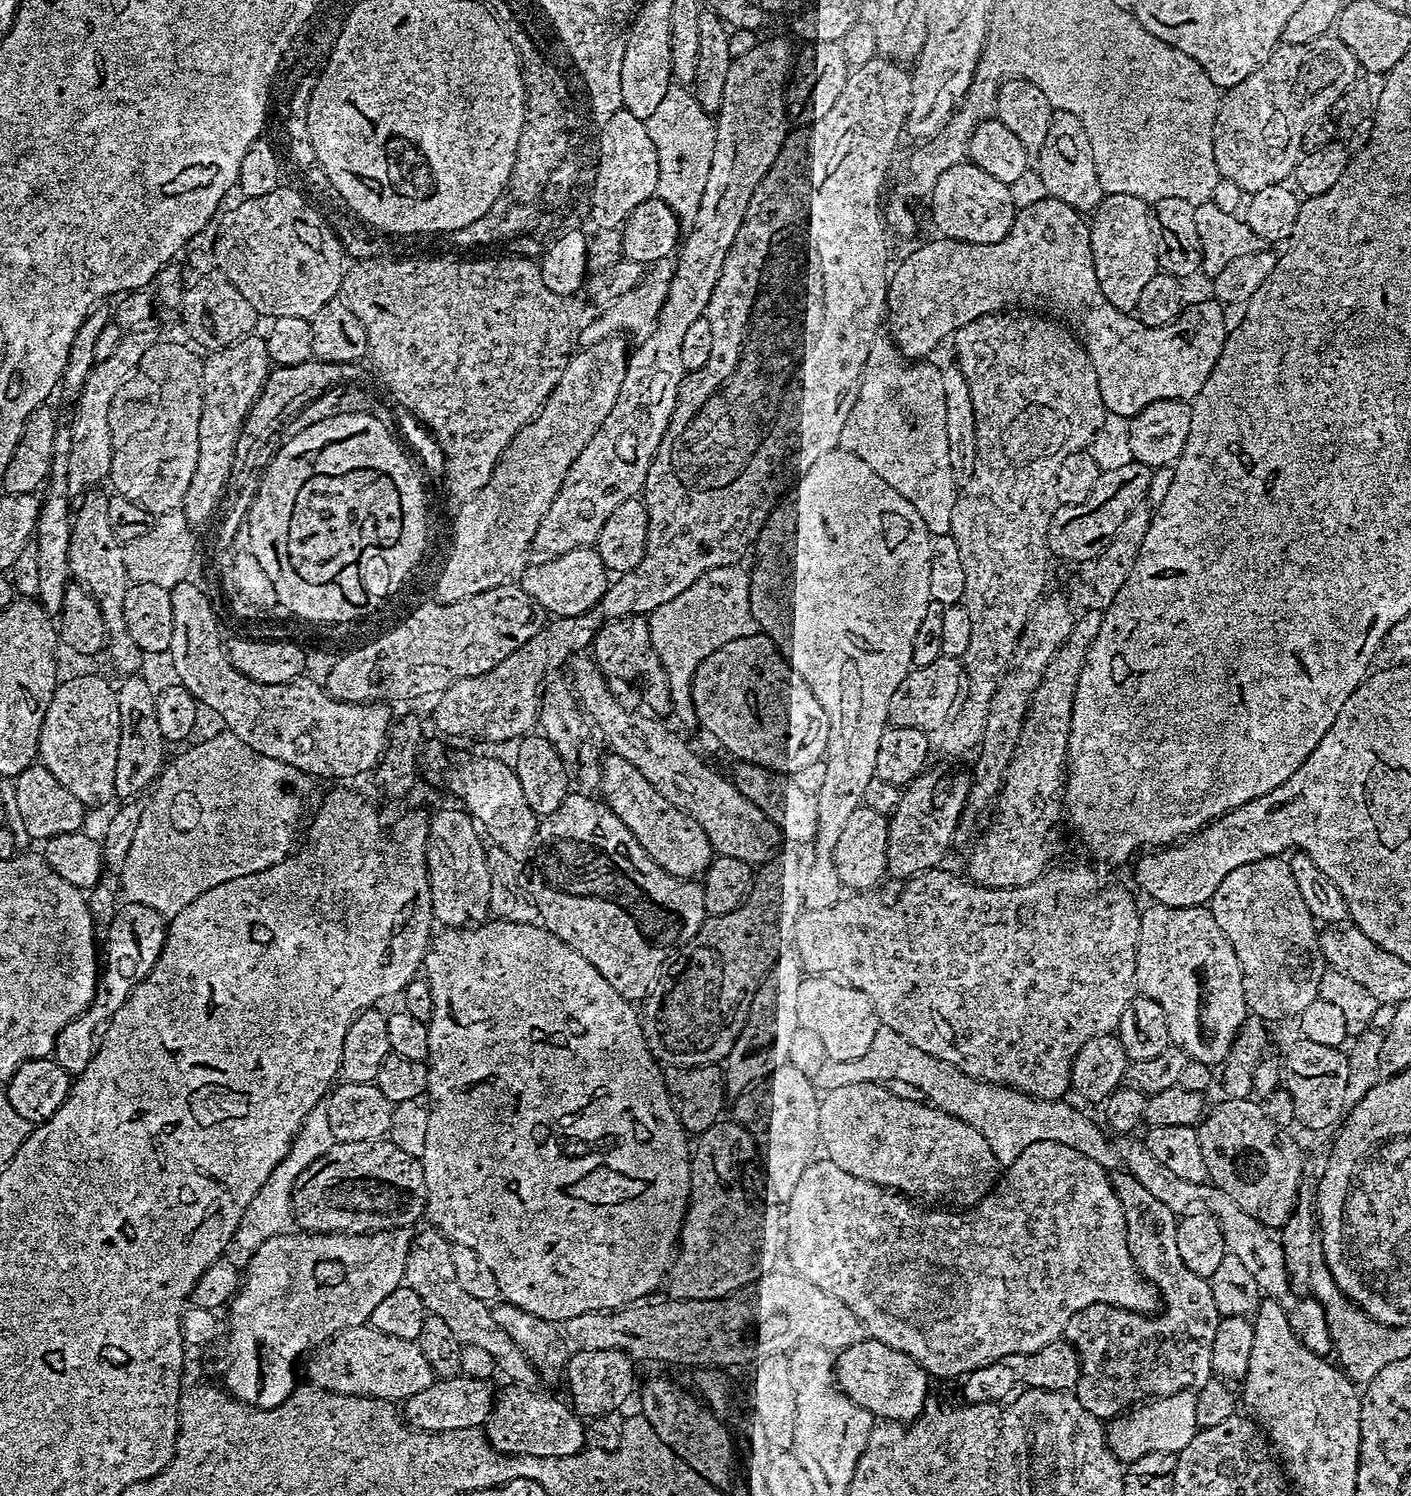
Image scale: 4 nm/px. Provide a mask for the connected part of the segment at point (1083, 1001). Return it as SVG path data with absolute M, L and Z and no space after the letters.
M1076 864L1073 868L1053 867L1034 882L1030 882L1030 886L1018 886L1017 888L987 888L981 884L974 883L972 880L968 879L967 875L960 874L960 876L955 876L954 873L947 872L946 869L947 867L944 866L931 868L922 874L912 876L909 880L899 881L899 884L896 887L900 888L884 888L885 886L877 886L871 890L860 890L855 894L845 895L834 906L826 906L826 910L814 910L813 908L810 908L801 912L798 922L792 931L792 938L790 941L796 957L800 959L800 964L804 967L805 973L814 976L832 977L843 984L848 984L850 987L856 987L858 990L862 990L862 993L866 994L866 996L870 998L870 1002L873 1003L874 1010L877 1011L877 1016L883 1027L894 1030L894 1034L902 1034L902 1038L906 1038L906 1042L910 1042L914 1046L918 1046L918 1050L926 1050L926 1054L930 1054L942 1062L950 1062L950 1066L962 1070L962 1074L966 1074L970 1078L974 1078L981 1082L1000 1084L1003 1088L1012 1088L1015 1092L1025 1092L1026 1095L1035 1096L1038 1100L1051 1100L1056 1102L1061 1098L1067 1097L1064 1095L1069 1095L1070 1092L1070 1085L1072 1083L1072 1063L1078 1052L1082 1050L1082 1046L1086 1046L1086 1042L1090 1042L1092 1038L1113 1035L1120 1027L1122 1014L1126 1014L1130 1002L1135 1000L1138 995L1138 989L1136 987L1136 959L1138 958L1138 946L1140 945L1141 905L1136 905L1135 898L1132 897L1122 885L1115 884L1114 881L1108 880L1106 873L1099 872L1098 869L1091 868L1088 864Z

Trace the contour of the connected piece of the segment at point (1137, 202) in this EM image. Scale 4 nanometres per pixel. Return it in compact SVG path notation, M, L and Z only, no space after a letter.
M1107 194L1091 213L1090 246L1094 254L1094 274L1102 294L1118 310L1135 313L1138 298L1146 282L1154 278L1156 266L1156 233L1150 219L1149 205L1134 194Z

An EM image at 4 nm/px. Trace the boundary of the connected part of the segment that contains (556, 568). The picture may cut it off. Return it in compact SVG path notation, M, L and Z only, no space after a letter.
M595 547L575 548L561 556L541 561L541 564L529 563L519 573L518 583L522 590L526 590L526 594L530 594L530 598L534 598L534 602L542 605L553 617L577 616L589 612L606 594L610 576Z

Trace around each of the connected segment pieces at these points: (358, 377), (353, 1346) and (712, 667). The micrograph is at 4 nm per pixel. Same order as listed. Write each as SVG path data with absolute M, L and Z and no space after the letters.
M313 358L306 362L298 362L298 366L273 367L238 434L237 461L244 462L255 444L260 444L271 436L275 437L288 421L296 417L310 402L314 402L314 398L326 394L326 390L339 384L360 384L363 381L364 366L360 362L326 362Z
M365 1326L340 1332L330 1343L322 1344L307 1357L308 1376L315 1387L347 1396L369 1396L403 1402L426 1390L433 1382L432 1367L426 1362L419 1343L390 1338L377 1328Z
M763 634L734 638L698 666L692 683L692 701L699 727L705 728L737 761L757 764L772 772L791 774L794 770L821 759L828 751L826 710L814 698L810 686L796 673L784 655Z

